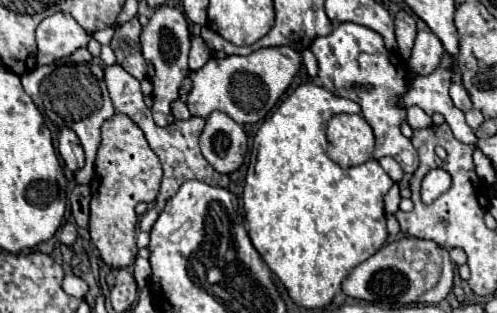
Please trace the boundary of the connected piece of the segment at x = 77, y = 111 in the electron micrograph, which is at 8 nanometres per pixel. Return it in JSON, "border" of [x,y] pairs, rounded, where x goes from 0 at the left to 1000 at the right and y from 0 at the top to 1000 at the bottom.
{"border":[[[109,195],[101,208],[80,208],[68,227],[44,240],[48,291],[64,310],[68,335],[105,380],[113,406],[145,412],[173,489],[169,540],[153,546],[149,565],[157,585],[181,585],[189,559],[189,508],[193,476],[201,463],[201,406],[213,380],[229,367],[229,335],[217,310],[213,265],[193,252],[181,227],[177,201],[141,201],[141,195]]]}

